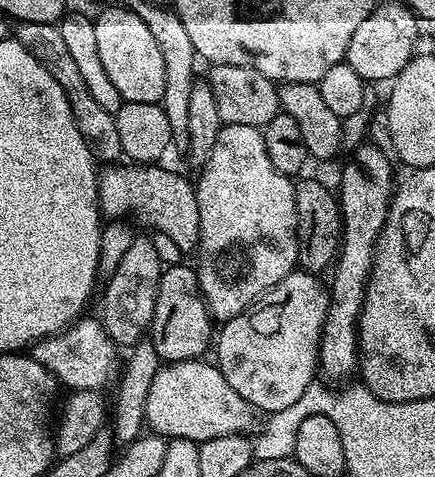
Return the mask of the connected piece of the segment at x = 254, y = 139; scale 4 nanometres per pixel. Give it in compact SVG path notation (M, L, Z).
M223 125L220 135L216 139L216 147L212 147L212 155L206 160L206 164L201 166L202 173L196 177L196 192L198 194L198 206L200 207L200 239L196 258L196 268L200 279L200 291L206 300L206 306L210 309L210 316L215 322L225 323L231 321L236 315L240 315L245 309L257 302L258 298L273 285L278 285L290 273L295 272L298 265L298 245L297 245L297 213L296 199L294 198L295 182L286 177L276 167L272 167L272 159L268 159L268 147L264 143L262 129L256 127L244 127L243 125Z

